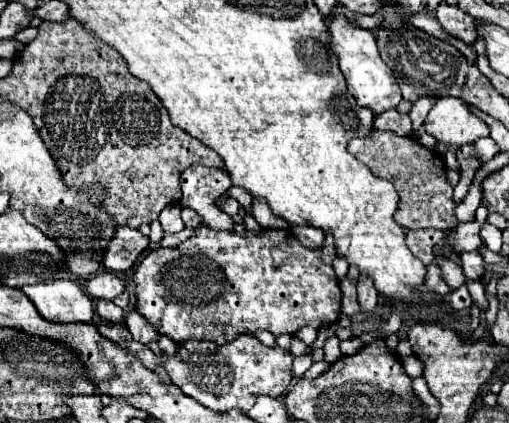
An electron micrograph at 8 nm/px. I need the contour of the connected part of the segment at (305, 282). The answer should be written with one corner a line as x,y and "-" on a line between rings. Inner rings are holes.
204,224
198,226
198,230
194,232
194,236
190,236
186,242
182,242
176,248
156,248
152,252
148,252
148,256
142,260
142,264
138,266
136,274
134,274
134,284
136,284
136,308
148,318
148,322
160,332
170,336
174,342
186,342
186,340
194,340
194,338
204,338
204,340
216,340
216,342
232,342
234,338
238,338
240,334
252,334
256,328
266,328
268,332
272,332
274,336
280,334
294,334
298,328
302,326
314,326
324,328
324,326
332,326
338,316
340,316
340,308
342,308
342,292
338,286
338,278
332,270
332,260
336,258
336,248
334,248
334,238
330,234
326,234
326,240
320,248
310,250
306,246
302,246
302,242
292,234
292,230
262,230
258,234
254,232
244,232
244,234
236,234
236,232
218,232
212,230

